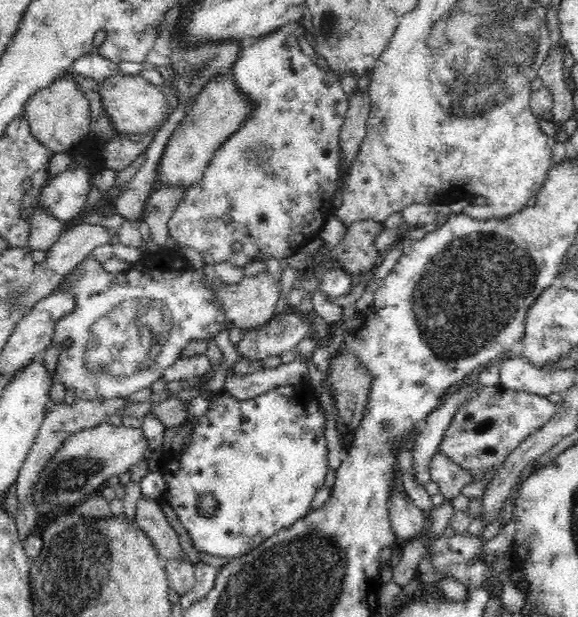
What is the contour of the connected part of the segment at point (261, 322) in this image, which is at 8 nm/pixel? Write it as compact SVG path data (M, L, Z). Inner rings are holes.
M268 271L259 273L253 277L244 276L239 284L231 285L223 282L221 287L214 287L208 281L206 284L208 289L214 291L215 298L221 302L223 310L225 310L225 324L227 329L242 329L244 332L251 329L264 326L270 319L273 319L275 308L281 304L280 294L281 290L277 281L272 277Z

